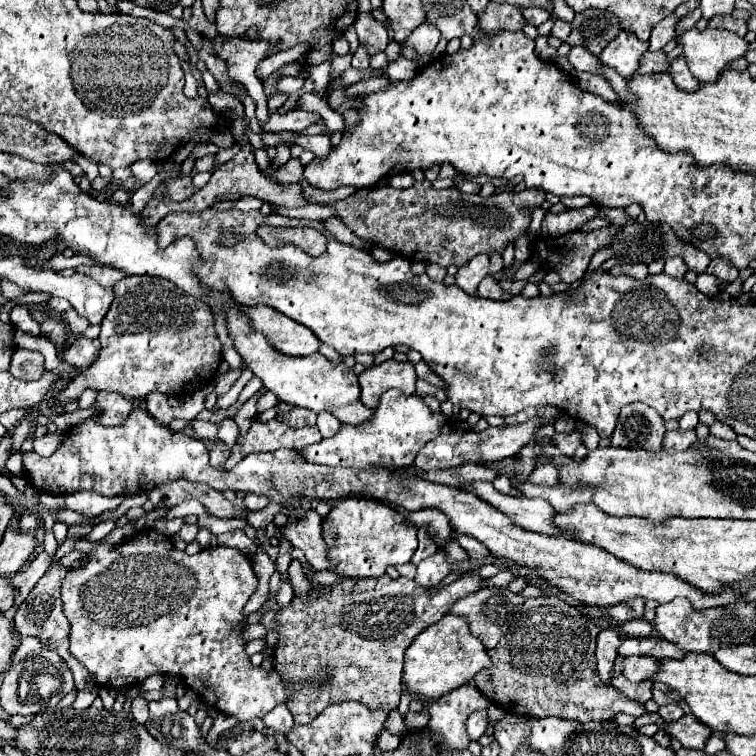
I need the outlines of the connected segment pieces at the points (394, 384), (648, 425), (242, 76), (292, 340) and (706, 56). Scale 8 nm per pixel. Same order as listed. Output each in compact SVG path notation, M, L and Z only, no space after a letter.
M387 360L359 374L361 402L373 410L379 404L379 396L391 388L399 388L403 394L411 396L415 392L415 380L415 368L409 362Z
M633 402L621 410L611 444L623 448L661 450L663 438L665 420L659 418L659 414L651 410L651 406L643 402Z
M217 36L213 42L215 54L219 54L229 68L229 76L243 86L247 86L249 96L257 104L257 118L263 124L269 118L267 96L263 94L263 84L255 76L257 64L271 54L271 42L251 42L245 38L223 38Z
M253 306L245 308L245 314L251 318L253 328L263 332L269 338L269 344L279 352L291 356L309 356L319 352L319 338L315 338L307 326L287 318L283 312L271 306Z
M691 28L677 36L677 42L683 44L687 66L699 82L713 82L727 64L743 58L749 48L745 38L723 28L705 28L703 32Z

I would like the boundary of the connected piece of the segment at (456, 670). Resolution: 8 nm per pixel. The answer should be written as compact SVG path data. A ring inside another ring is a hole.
M445 614L439 622L425 628L405 650L403 684L407 690L427 702L441 698L443 694L467 684L479 670L491 666L489 650L483 646L467 626L467 618Z

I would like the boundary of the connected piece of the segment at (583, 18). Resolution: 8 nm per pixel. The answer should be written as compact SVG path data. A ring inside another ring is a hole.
M585 10L585 12L575 14L571 28L573 30L567 44L585 46L595 56L599 56L603 48L607 46L607 42L611 42L621 32L619 18L603 10Z

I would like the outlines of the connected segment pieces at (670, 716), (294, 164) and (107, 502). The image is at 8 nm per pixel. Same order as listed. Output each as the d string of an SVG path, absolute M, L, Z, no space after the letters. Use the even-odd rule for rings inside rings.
M669 704L669 706L661 706L661 708L659 708L659 716L661 716L663 720L671 722L671 720L679 720L679 718L683 716L683 710L681 710L679 706Z
M291 158L287 164L283 166L273 166L269 164L267 168L261 170L267 176L273 176L277 182L281 184L293 184L293 182L301 182L303 178L303 164L297 158Z
M75 492L75 494L65 494L65 506L69 510L87 514L87 516L97 516L105 510L115 510L121 504L121 496L115 498L105 498L95 492Z

